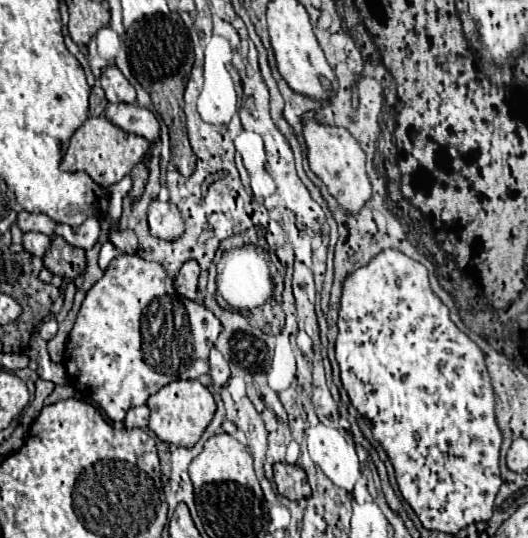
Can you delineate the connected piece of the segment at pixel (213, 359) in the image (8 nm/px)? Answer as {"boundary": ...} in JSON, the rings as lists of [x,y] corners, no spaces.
{"boundary":[[[215,347],[211,349],[209,365],[211,365],[209,375],[213,377],[213,383],[219,385],[219,387],[223,387],[227,383],[227,379],[229,379],[229,365],[227,365],[227,361],[223,359],[223,355]]]}

